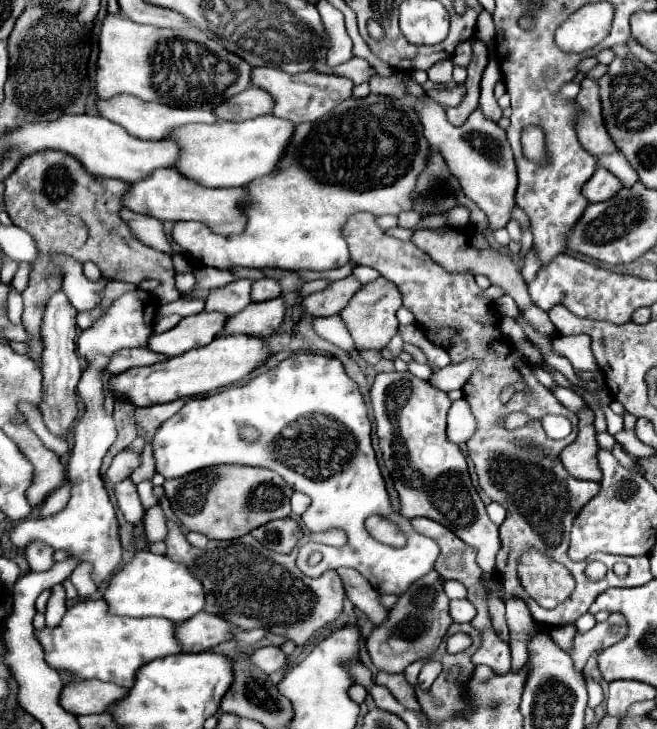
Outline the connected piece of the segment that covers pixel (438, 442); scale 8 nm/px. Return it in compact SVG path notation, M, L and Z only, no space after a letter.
M385 372L375 376L369 396L373 404L373 416L377 422L377 436L379 436L379 448L383 452L383 462L389 468L393 486L399 494L399 514L407 518L427 516L443 524L445 528L453 530L463 542L477 548L479 568L487 574L493 574L495 556L499 552L499 532L497 526L487 518L485 504L481 502L477 490L471 484L465 456L461 454L459 446L451 444L445 436L445 414L451 406L447 394L409 372Z

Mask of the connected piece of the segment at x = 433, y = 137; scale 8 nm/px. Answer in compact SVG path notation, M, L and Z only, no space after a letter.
M421 96L419 100L415 100L413 110L417 112L419 122L423 126L423 136L429 140L431 146L435 146L443 154L451 174L459 178L465 196L471 198L485 212L489 228L503 228L511 218L517 186L515 160L511 146L505 138L505 130L501 130L495 122L483 118L481 110L475 110L463 126L453 126L445 116L445 108L429 96Z

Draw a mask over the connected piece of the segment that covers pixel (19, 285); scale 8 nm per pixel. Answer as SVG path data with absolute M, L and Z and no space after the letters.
M21 262L19 268L17 268L17 272L15 272L15 278L13 278L13 282L11 282L11 288L13 288L15 292L19 292L19 294L21 294L21 290L25 290L25 286L27 286L27 272L29 272L29 262Z

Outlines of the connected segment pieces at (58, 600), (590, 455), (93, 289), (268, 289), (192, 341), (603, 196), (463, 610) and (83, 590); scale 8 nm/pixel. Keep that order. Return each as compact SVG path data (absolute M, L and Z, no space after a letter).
M55 586L51 590L51 598L47 602L47 612L45 612L45 618L47 618L47 624L49 626L57 626L65 614L67 606L65 606L65 588L63 586Z
M583 408L579 412L579 436L571 446L561 452L561 462L575 478L600 482L602 472L595 456L598 450L593 428L593 412L589 408Z
M55 256L53 262L63 270L63 292L77 310L89 310L99 302L99 292L107 284L105 278L99 282L89 282L83 276L83 266L71 258Z
M263 278L263 280L255 280L251 286L251 300L253 302L267 302L273 298L279 298L281 288L277 284L277 280L273 278Z
M201 312L195 316L181 318L181 322L161 334L151 334L147 340L147 348L155 354L165 356L179 356L191 348L207 346L223 328L223 322L227 320L225 314L211 314Z
M597 168L597 172L585 182L583 196L589 202L605 202L613 198L615 192L619 192L621 188L621 182L611 172L607 172L605 168Z
M451 600L449 610L451 610L451 618L455 622L471 622L477 614L475 606L471 606L469 600Z
M83 562L83 564L79 564L79 566L75 568L75 572L71 574L71 582L73 582L73 586L79 590L79 596L81 596L81 598L87 598L89 594L93 594L93 592L97 590L97 586L95 586L95 582L93 582L93 578L91 578L91 572L93 572L93 566L87 564L87 562Z

